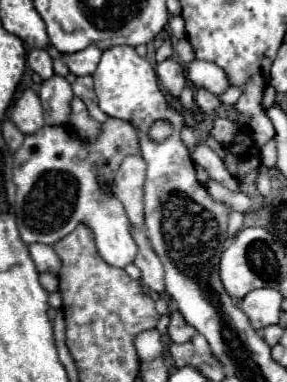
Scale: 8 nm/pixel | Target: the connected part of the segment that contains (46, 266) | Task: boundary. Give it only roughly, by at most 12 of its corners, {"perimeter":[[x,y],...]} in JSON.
{"perimeter":[[30,245],[30,257],[40,273],[58,273],[60,259],[50,245]]}

